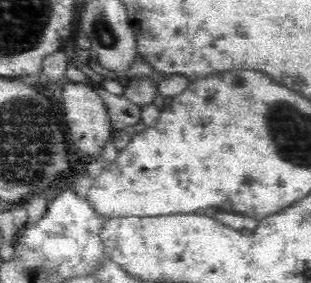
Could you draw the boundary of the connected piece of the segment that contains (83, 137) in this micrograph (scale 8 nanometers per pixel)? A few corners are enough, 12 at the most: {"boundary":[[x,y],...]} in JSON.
{"boundary":[[68,83],[63,115],[72,146],[88,162],[112,128],[106,104],[90,85]]}

